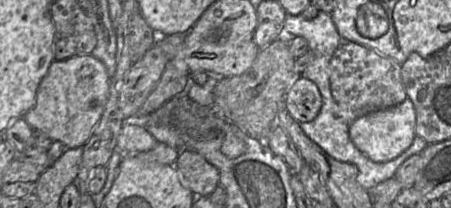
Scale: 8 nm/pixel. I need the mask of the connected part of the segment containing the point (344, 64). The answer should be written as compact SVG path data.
M342 41L334 52L330 61L330 85L341 116L349 124L367 113L394 107L408 97L401 78L401 64L352 41Z

